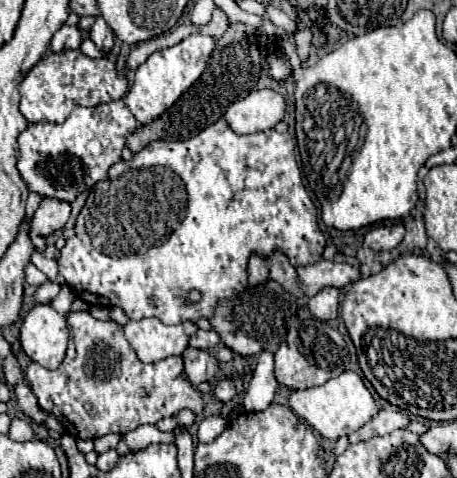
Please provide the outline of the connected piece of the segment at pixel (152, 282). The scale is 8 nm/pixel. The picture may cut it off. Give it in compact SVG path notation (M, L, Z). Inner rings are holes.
M221 119L213 125L209 125L205 131L199 135L187 139L187 141L153 141L149 147L143 151L135 153L131 161L119 161L109 169L109 185L97 183L85 201L85 207L79 213L77 225L75 225L77 235L73 239L67 239L67 245L61 249L59 257L59 281L69 285L79 299L91 303L91 305L101 305L101 307L121 307L129 319L143 319L143 317L159 317L165 325L175 325L181 321L193 321L197 323L201 317L211 319L217 307L217 301L237 297L241 289L247 285L247 261L251 259L253 253L257 253L263 259L273 257L277 249L285 253L291 261L291 265L297 269L297 265L311 265L321 261L323 249L326 246L325 237L319 231L317 225L317 207L313 205L309 193L303 187L301 181L301 171L297 165L295 157L295 143L293 137L285 131L279 133L275 129L253 133L253 135L237 135L229 125ZM191 289L201 291L201 301L195 305L185 305L185 293Z

